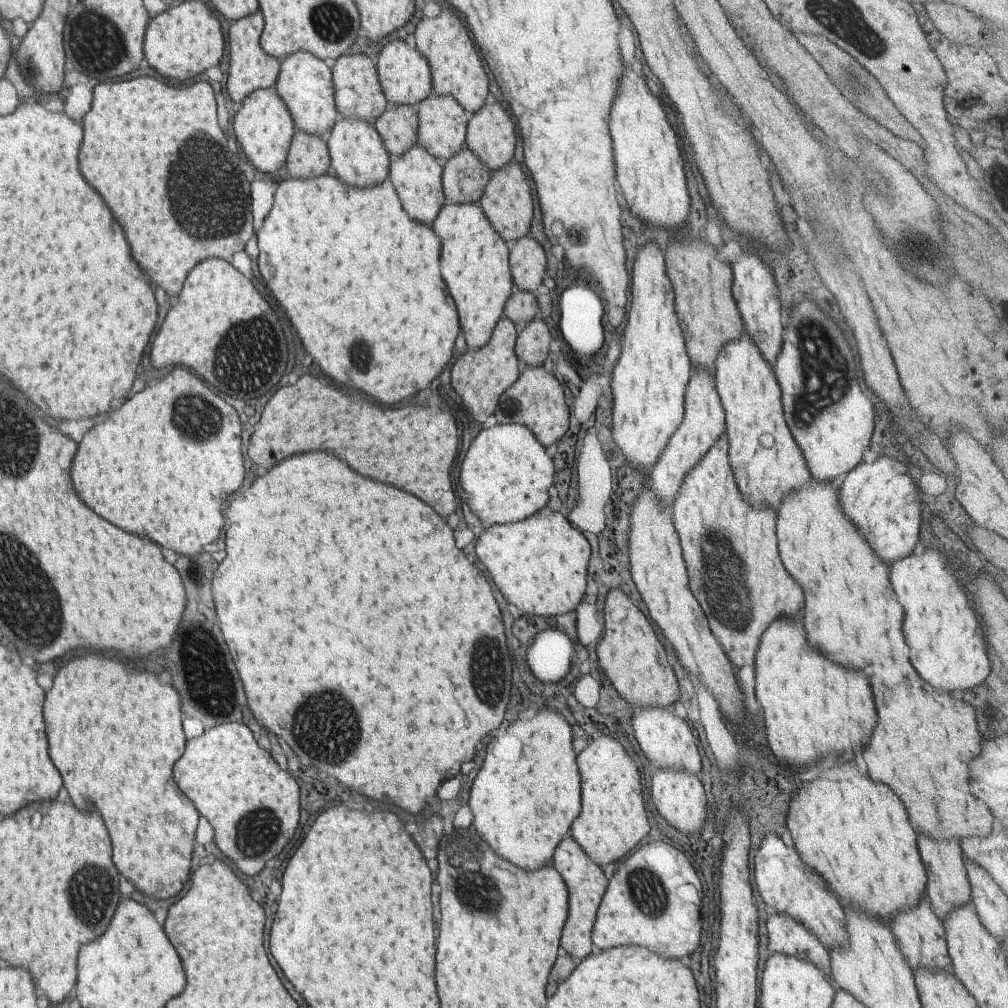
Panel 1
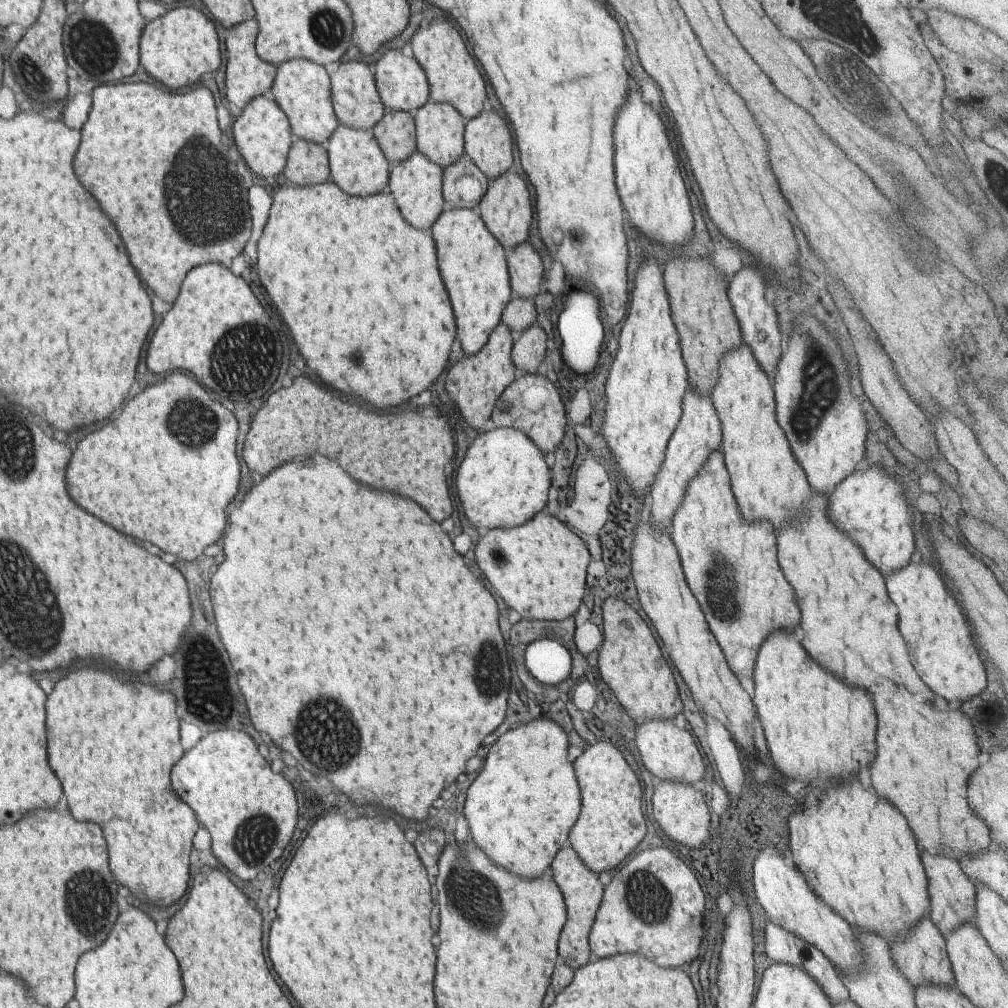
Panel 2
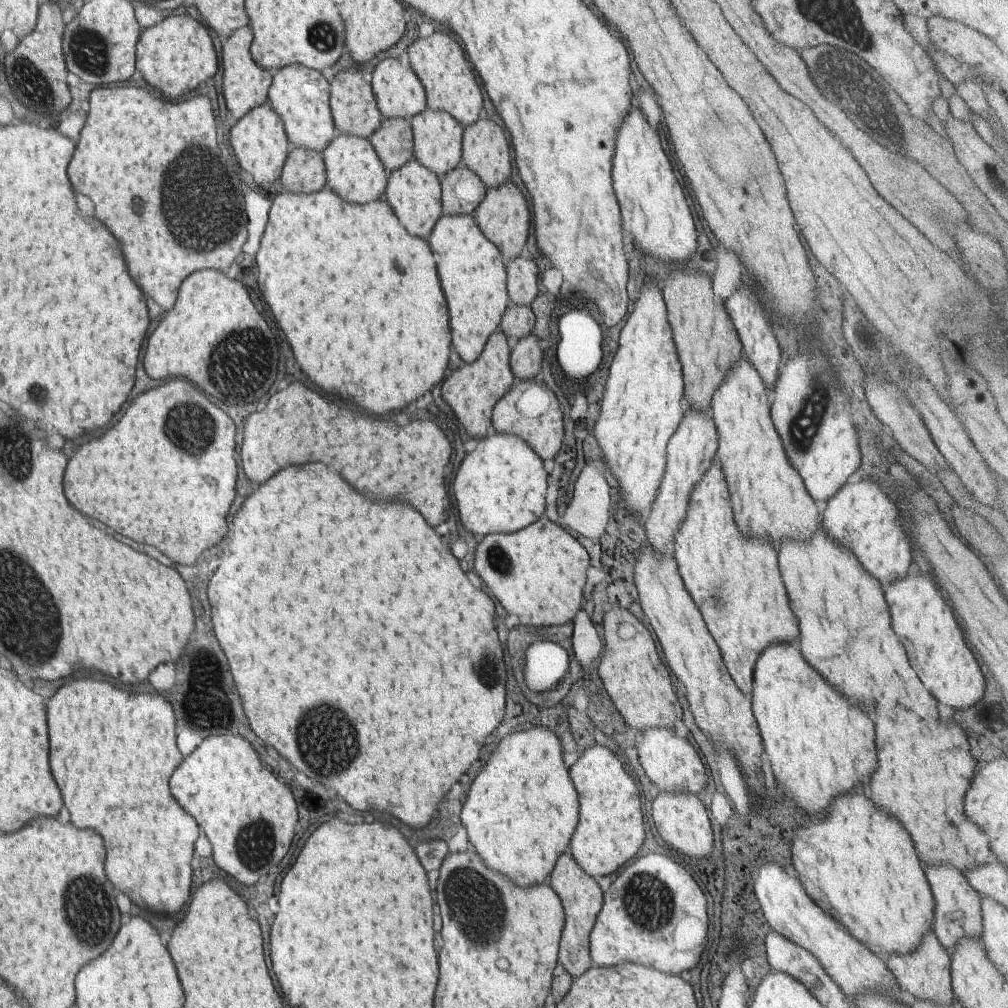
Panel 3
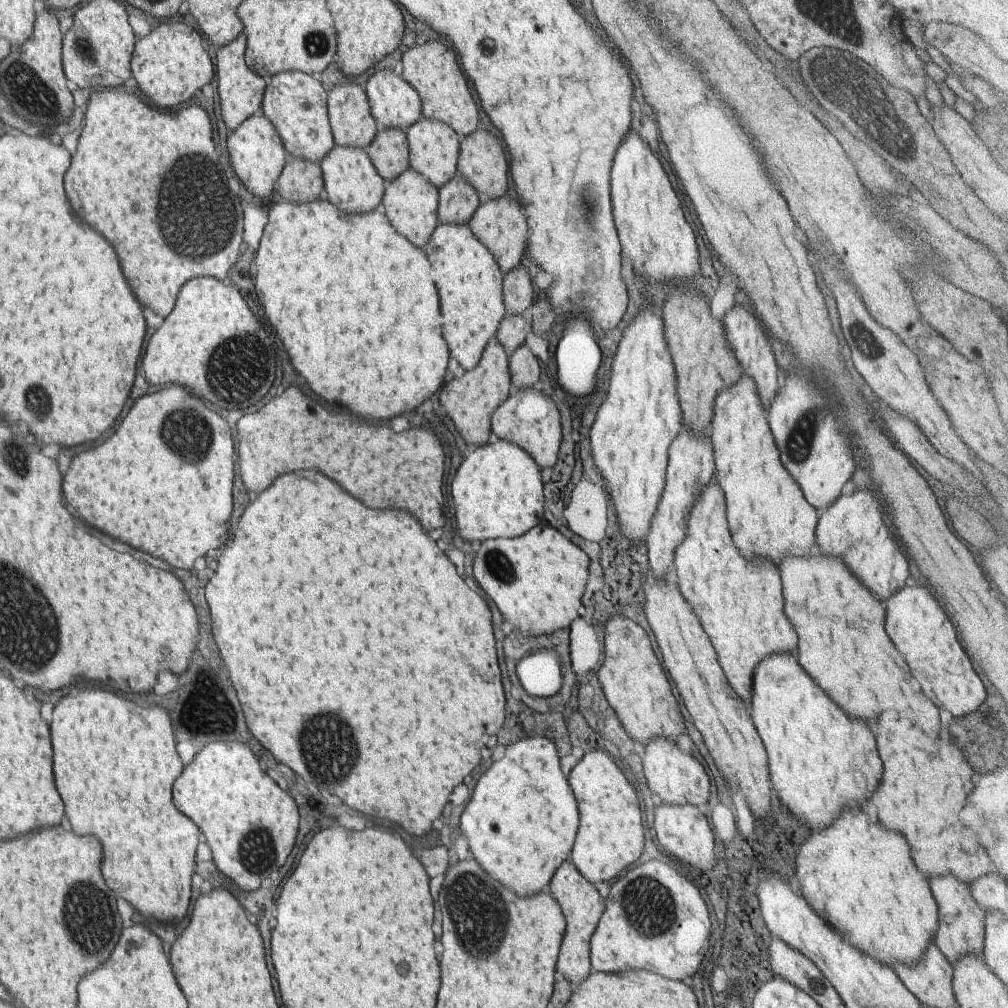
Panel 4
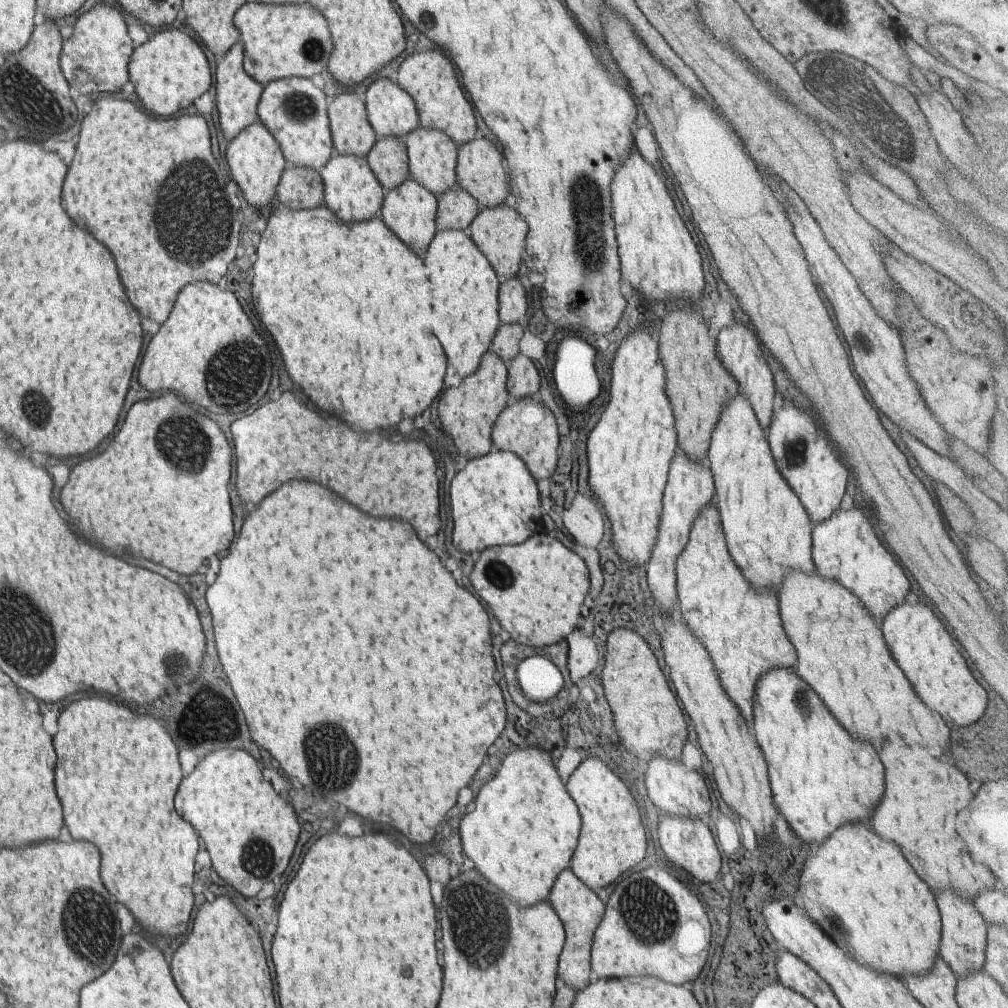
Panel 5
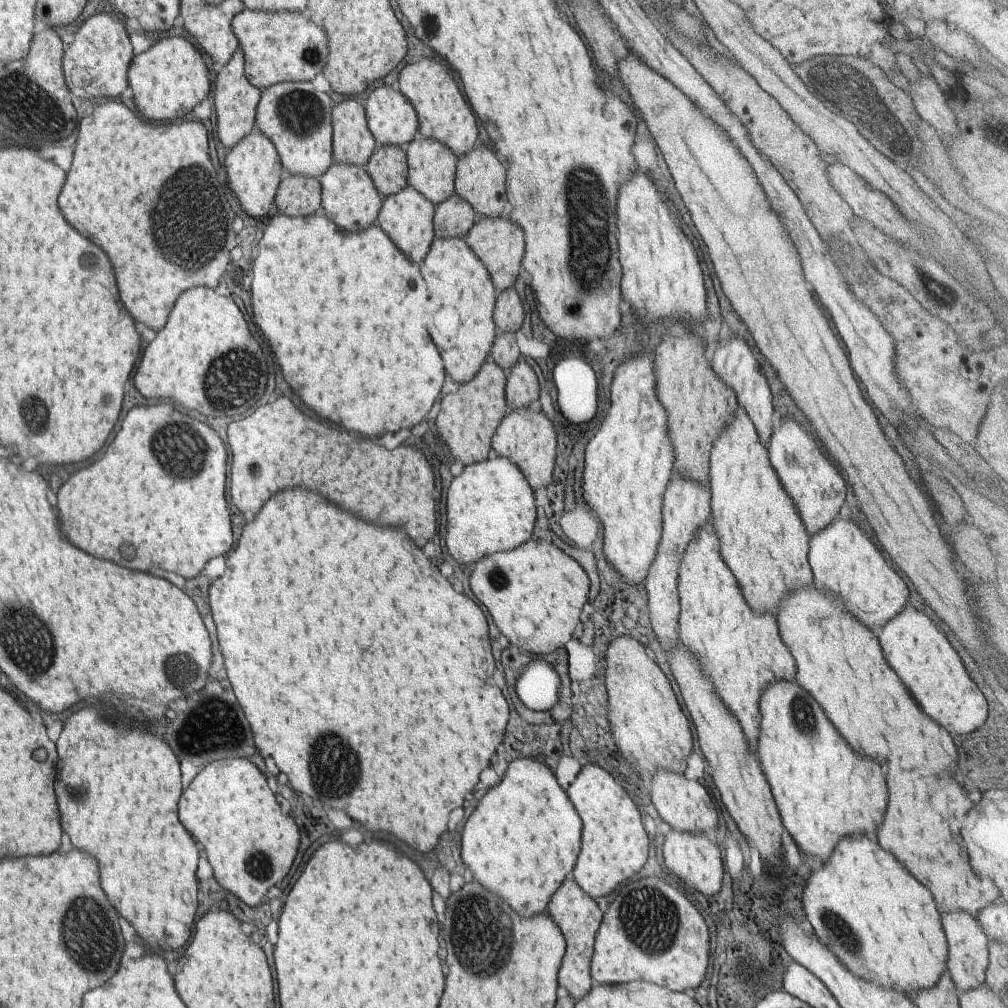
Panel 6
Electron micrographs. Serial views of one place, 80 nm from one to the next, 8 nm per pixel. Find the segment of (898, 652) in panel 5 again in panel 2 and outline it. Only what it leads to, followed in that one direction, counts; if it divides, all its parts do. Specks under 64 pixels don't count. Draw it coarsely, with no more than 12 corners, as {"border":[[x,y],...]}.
{"border":[[939,568],[886,578],[918,676],[964,702],[986,688]]}

